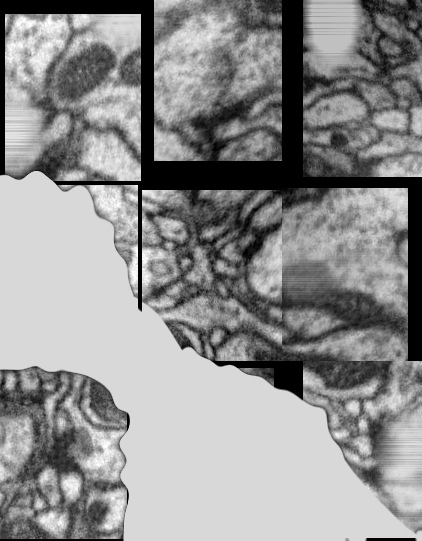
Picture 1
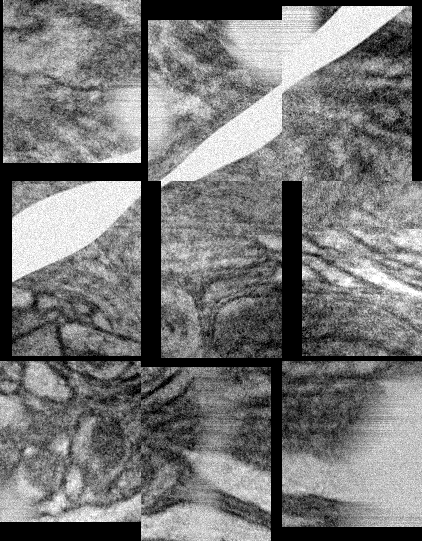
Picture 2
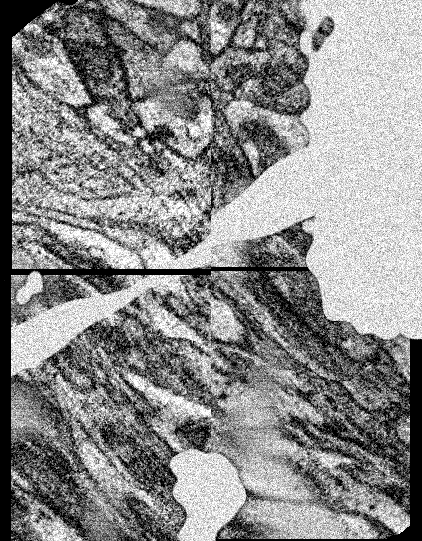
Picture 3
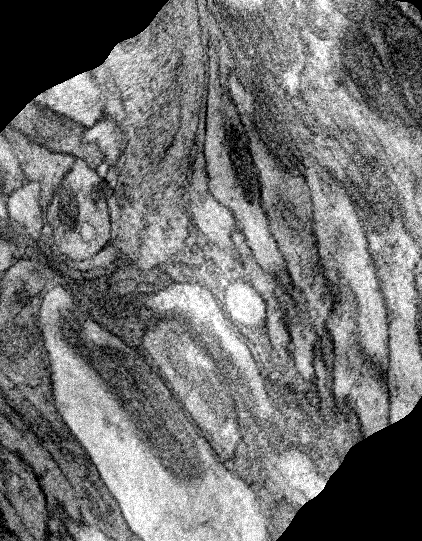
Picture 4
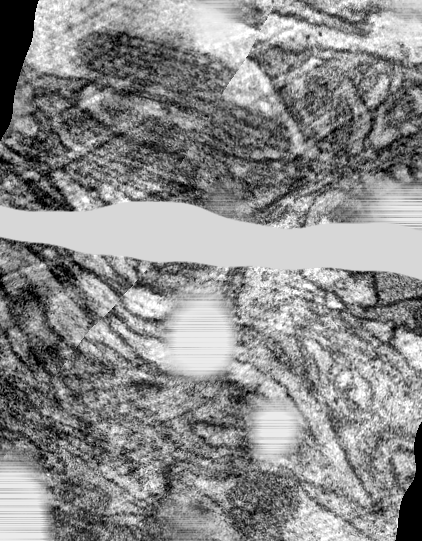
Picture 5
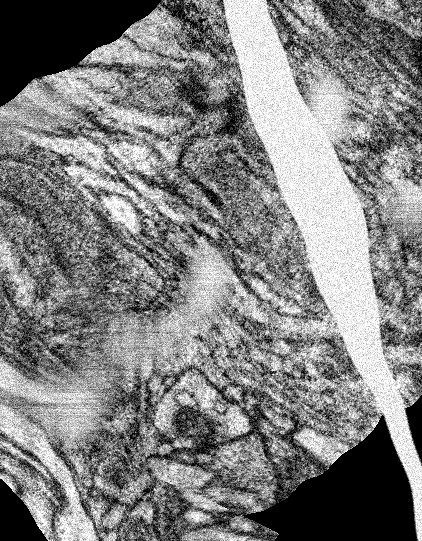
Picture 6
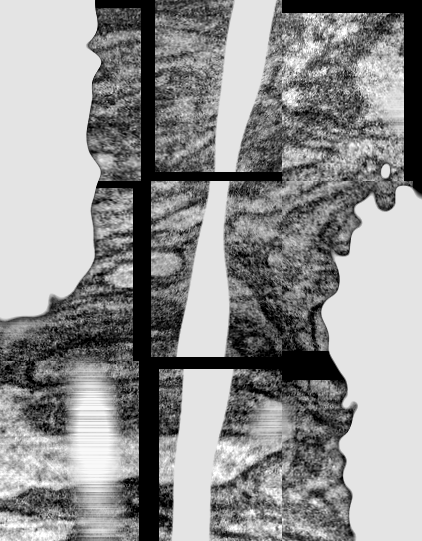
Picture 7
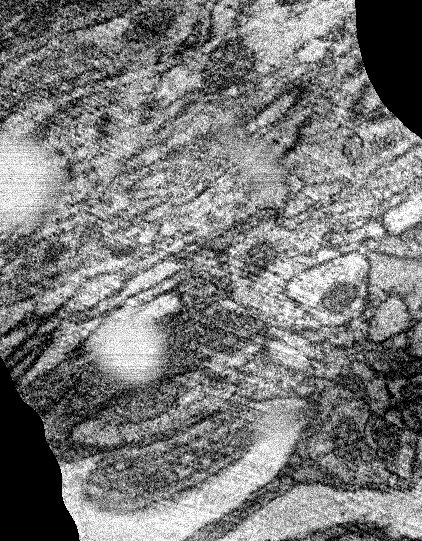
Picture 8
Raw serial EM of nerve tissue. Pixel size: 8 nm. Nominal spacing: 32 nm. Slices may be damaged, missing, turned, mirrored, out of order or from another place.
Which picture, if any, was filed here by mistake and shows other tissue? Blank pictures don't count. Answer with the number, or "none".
1

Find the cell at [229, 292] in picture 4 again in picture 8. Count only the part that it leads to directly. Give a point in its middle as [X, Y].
[166, 305]

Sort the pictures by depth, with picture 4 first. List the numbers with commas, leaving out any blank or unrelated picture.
4, 3, 7, 5, 6, 2, 8

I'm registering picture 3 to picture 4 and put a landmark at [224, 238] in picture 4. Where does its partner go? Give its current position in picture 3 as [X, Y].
[173, 288]

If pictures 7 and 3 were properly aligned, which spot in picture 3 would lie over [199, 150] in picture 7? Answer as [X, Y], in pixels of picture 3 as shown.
[159, 385]

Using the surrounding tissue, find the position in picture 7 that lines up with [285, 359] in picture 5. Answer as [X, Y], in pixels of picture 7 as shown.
[302, 216]

